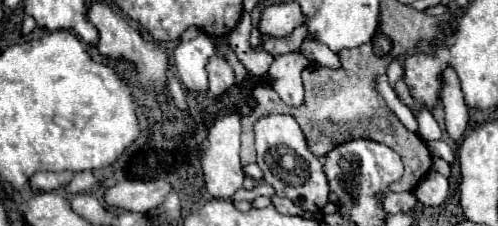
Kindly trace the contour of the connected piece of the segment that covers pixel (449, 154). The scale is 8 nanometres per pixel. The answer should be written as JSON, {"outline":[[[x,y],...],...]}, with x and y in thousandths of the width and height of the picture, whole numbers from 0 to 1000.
{"outline":[[[863,624],[859,633],[859,659],[863,668],[876,668],[876,695],[896,704],[900,721],[912,721],[916,712],[916,677],[912,677],[912,659],[896,624]]]}

